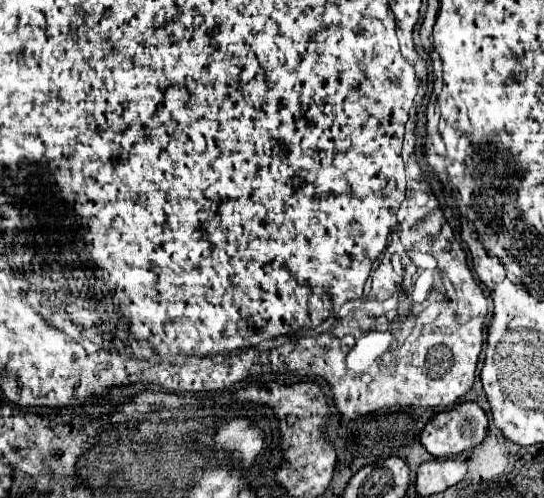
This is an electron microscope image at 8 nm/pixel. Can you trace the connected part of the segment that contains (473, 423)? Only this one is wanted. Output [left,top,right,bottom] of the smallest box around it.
[420,402,488,458]

